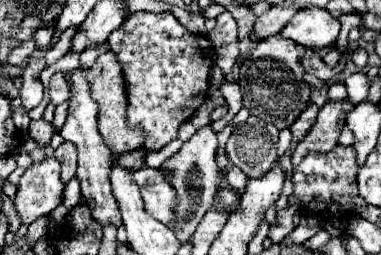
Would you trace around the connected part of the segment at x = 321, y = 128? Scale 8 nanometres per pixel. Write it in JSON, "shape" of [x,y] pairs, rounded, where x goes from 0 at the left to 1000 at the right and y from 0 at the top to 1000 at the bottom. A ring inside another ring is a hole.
{"shape":[[[864,396],[858,412],[848,412],[816,522],[780,569],[769,600],[769,655],[780,655],[811,600],[869,592],[890,545],[895,467],[906,467],[921,427],[927,427],[921,396],[900,396],[900,404]]]}

